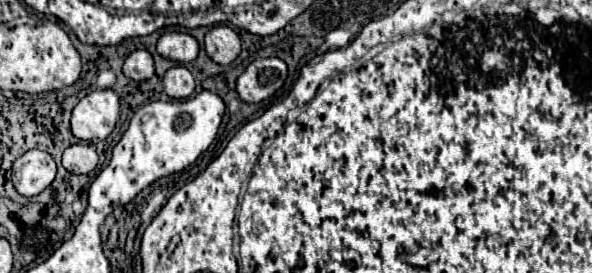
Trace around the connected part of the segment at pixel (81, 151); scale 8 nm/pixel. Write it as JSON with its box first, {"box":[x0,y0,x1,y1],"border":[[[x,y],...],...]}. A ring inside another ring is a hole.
{"box":[62,143,98,173],"border":[[[78,143],[78,145],[70,145],[64,151],[62,157],[62,165],[70,171],[70,173],[90,173],[96,165],[98,165],[98,153],[92,145],[88,143]]]}

